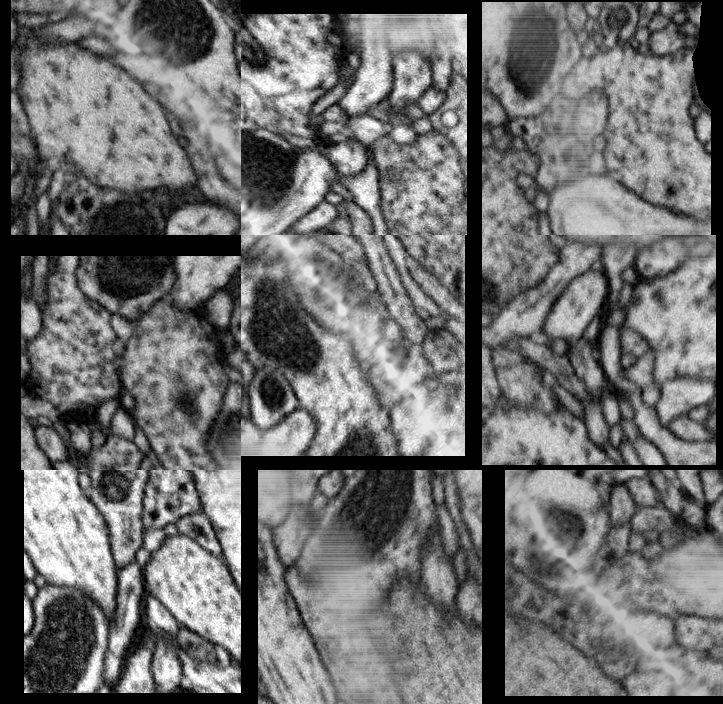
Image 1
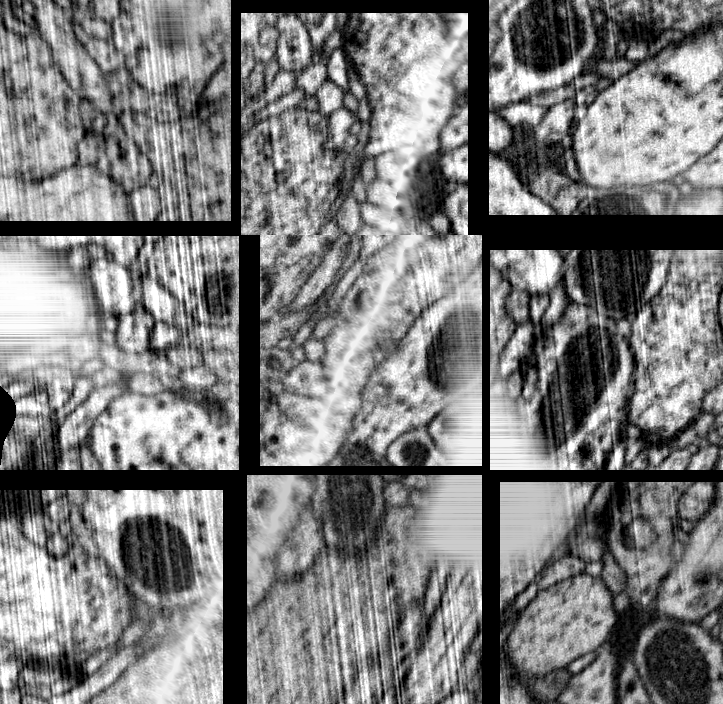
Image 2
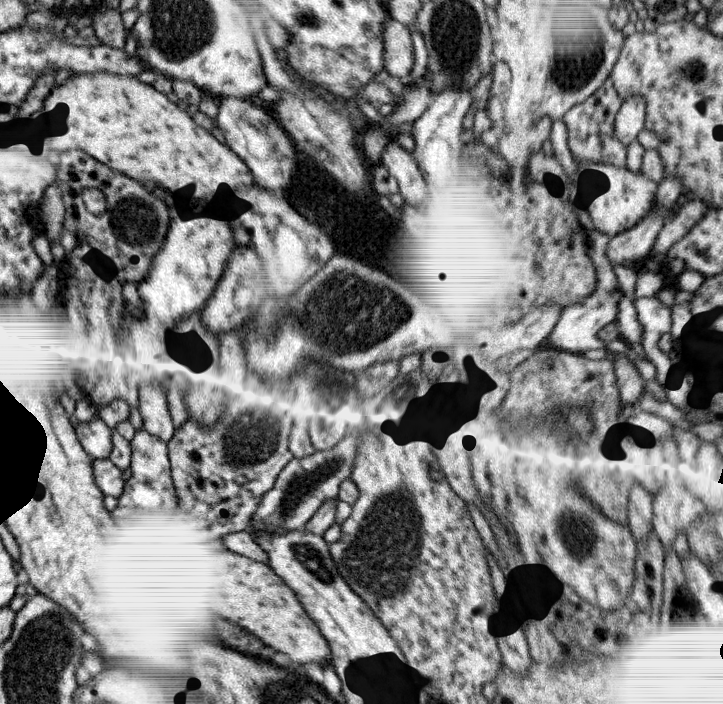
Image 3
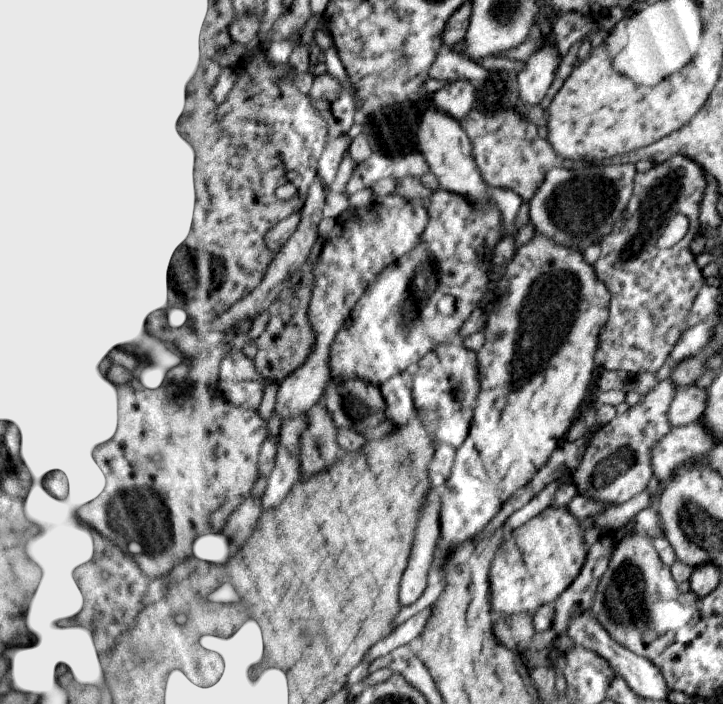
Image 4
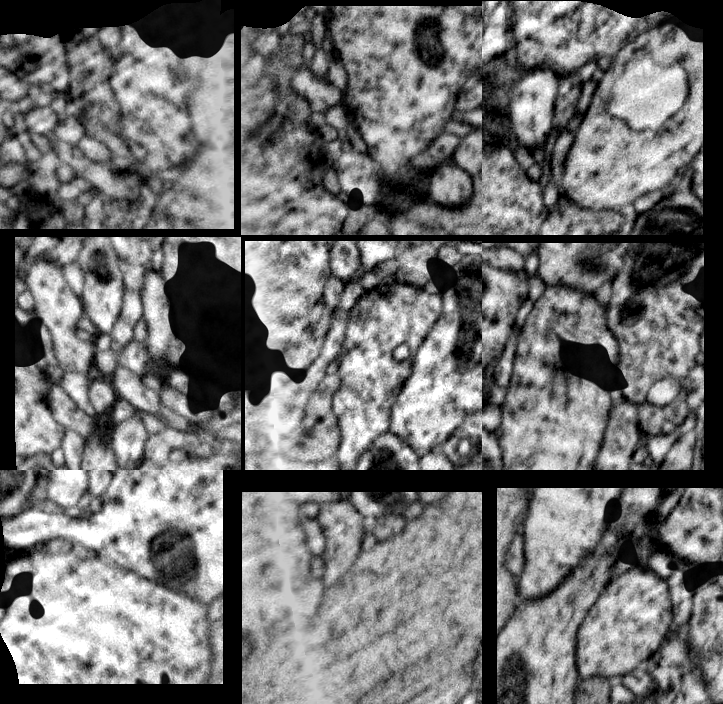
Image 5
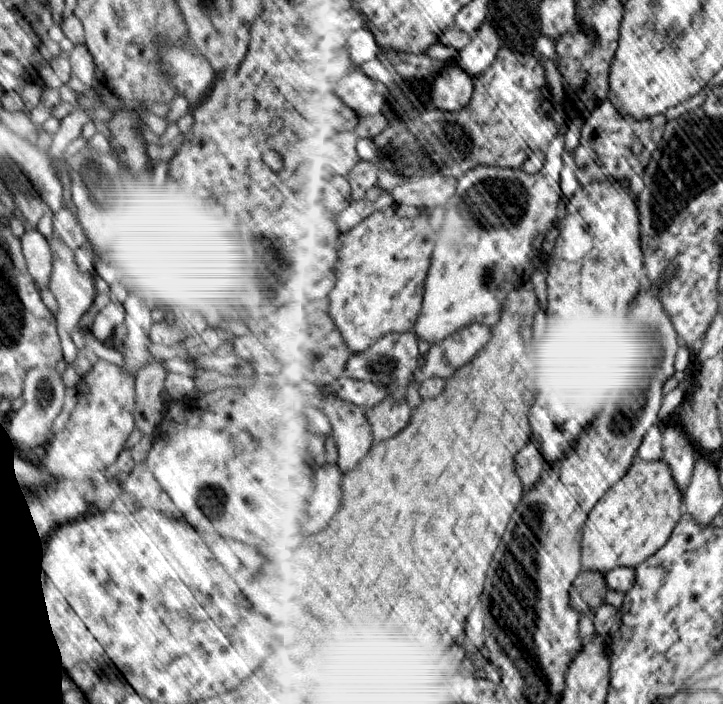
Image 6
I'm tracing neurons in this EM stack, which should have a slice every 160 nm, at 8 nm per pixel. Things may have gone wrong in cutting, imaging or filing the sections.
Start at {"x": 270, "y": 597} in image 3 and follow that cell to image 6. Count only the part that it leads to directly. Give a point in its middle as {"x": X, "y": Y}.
{"x": 637, "y": 515}

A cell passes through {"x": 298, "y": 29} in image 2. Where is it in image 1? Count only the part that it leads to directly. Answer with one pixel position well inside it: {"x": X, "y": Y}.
{"x": 412, "y": 79}

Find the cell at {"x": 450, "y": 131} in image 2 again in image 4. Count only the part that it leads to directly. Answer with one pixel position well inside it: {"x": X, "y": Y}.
{"x": 503, "y": 15}

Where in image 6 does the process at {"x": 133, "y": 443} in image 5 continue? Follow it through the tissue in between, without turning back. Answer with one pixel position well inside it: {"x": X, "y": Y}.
{"x": 137, "y": 319}

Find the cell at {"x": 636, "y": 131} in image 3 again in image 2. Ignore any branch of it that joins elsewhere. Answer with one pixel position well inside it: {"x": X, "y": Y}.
{"x": 69, "y": 57}

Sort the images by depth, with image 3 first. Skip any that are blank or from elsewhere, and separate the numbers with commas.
3, 1, 2, 4, 5, 6

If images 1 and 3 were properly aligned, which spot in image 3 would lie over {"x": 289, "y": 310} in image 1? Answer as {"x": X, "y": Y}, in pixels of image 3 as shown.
{"x": 323, "y": 339}

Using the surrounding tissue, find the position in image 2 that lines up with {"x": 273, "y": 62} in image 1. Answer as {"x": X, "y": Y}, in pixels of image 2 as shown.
{"x": 411, "y": 54}

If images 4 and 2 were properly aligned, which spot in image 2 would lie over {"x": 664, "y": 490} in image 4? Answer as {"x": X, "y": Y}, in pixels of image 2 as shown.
{"x": 706, "y": 541}

